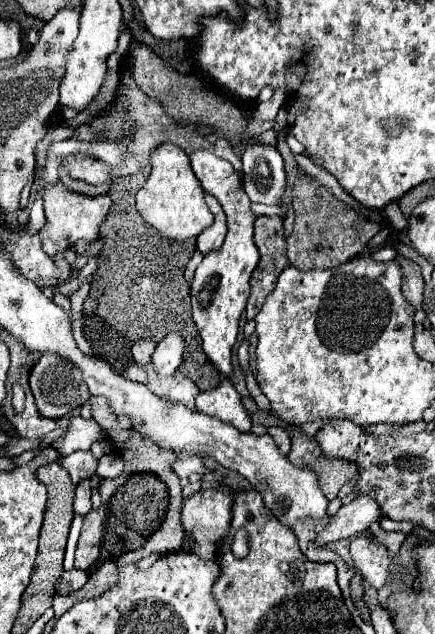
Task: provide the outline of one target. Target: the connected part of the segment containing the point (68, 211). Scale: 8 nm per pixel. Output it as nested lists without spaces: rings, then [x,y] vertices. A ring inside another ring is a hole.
[[[60,182],[46,190],[44,194],[44,210],[46,210],[46,226],[40,230],[42,236],[42,250],[50,256],[50,258],[58,258],[58,254],[66,252],[66,250],[74,250],[78,240],[86,240],[88,244],[96,242],[100,238],[100,224],[104,222],[104,216],[108,216],[110,210],[110,198],[108,194],[104,196],[82,196],[82,194],[74,194],[70,190],[66,190]]]

